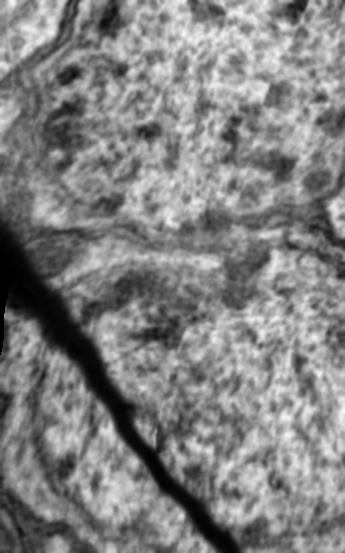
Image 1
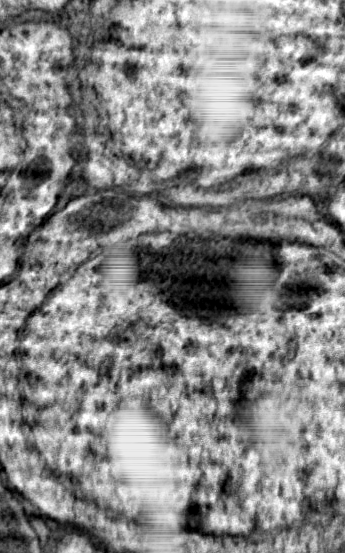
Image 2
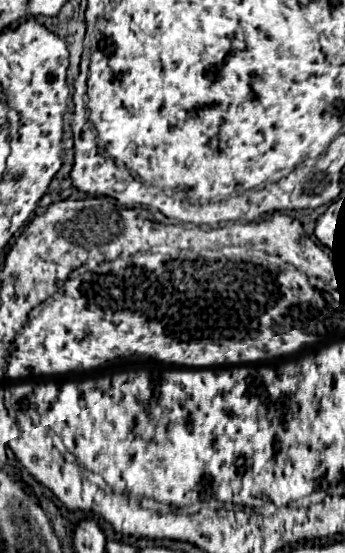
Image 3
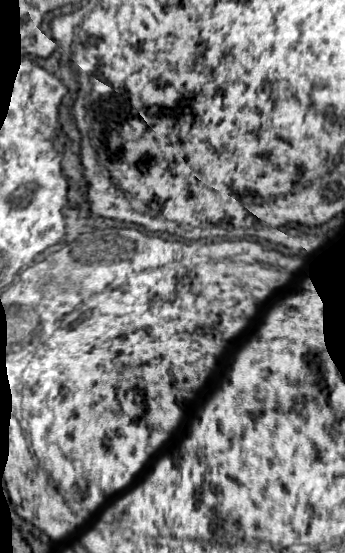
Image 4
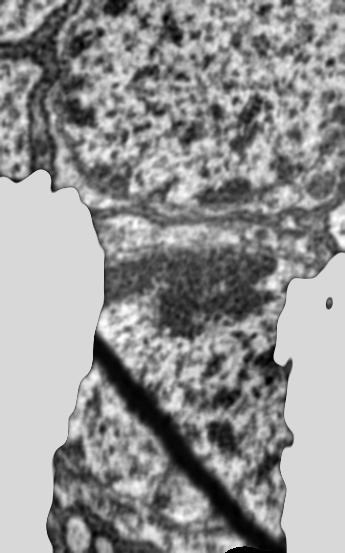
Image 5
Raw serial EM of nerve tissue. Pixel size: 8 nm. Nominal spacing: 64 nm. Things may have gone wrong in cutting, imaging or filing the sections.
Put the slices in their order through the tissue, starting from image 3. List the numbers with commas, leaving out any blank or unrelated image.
3, 2, 5, 1, 4

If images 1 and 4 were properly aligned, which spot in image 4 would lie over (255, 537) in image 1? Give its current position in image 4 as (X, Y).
(268, 536)

